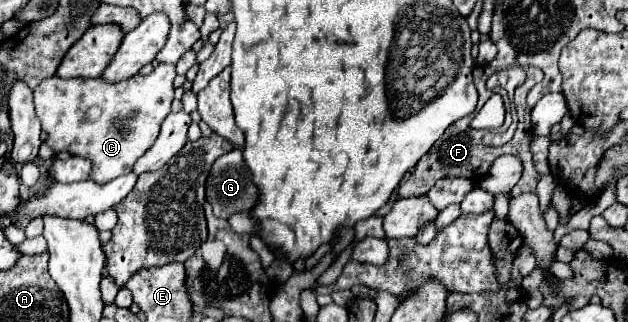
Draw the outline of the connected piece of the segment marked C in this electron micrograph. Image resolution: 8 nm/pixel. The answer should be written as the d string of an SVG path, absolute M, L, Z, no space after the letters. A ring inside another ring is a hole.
M158 65L148 77L134 75L120 83L106 83L102 77L98 79L60 79L58 75L44 79L34 89L34 105L36 115L42 123L42 129L48 133L46 143L56 151L70 151L72 155L84 157L92 161L92 175L94 183L108 183L120 175L132 171L136 159L152 147L160 133L160 125L170 113L170 105L174 99L174 65Z

